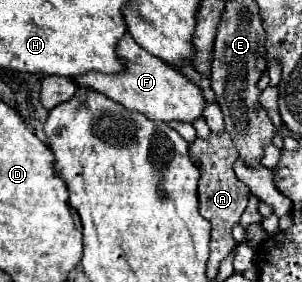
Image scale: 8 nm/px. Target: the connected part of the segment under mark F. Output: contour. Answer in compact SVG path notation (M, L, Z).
M128 33L116 45L116 53L124 61L122 73L82 73L82 77L74 77L76 85L94 89L110 97L112 101L118 101L126 109L144 113L154 121L192 123L194 119L202 117L206 99L202 91L192 81L188 81L180 71L166 65L162 59L146 53L146 49L142 49Z

